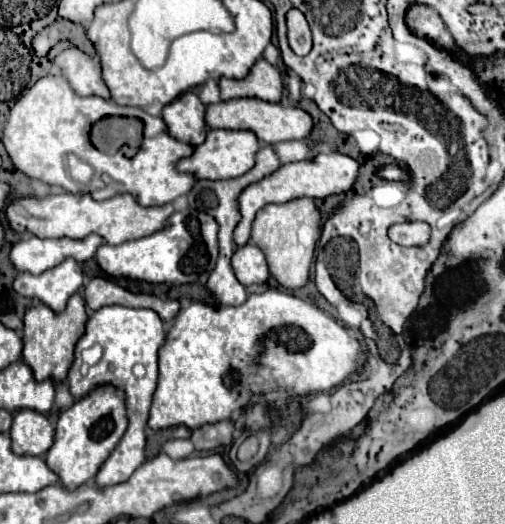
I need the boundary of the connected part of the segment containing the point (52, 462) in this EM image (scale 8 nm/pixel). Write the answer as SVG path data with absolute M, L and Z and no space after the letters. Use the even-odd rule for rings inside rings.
M108 383L98 385L60 415L56 423L54 445L48 449L44 461L60 477L64 489L72 491L96 477L100 465L112 453L114 445L118 445L118 441L122 439L126 425L126 393Z

